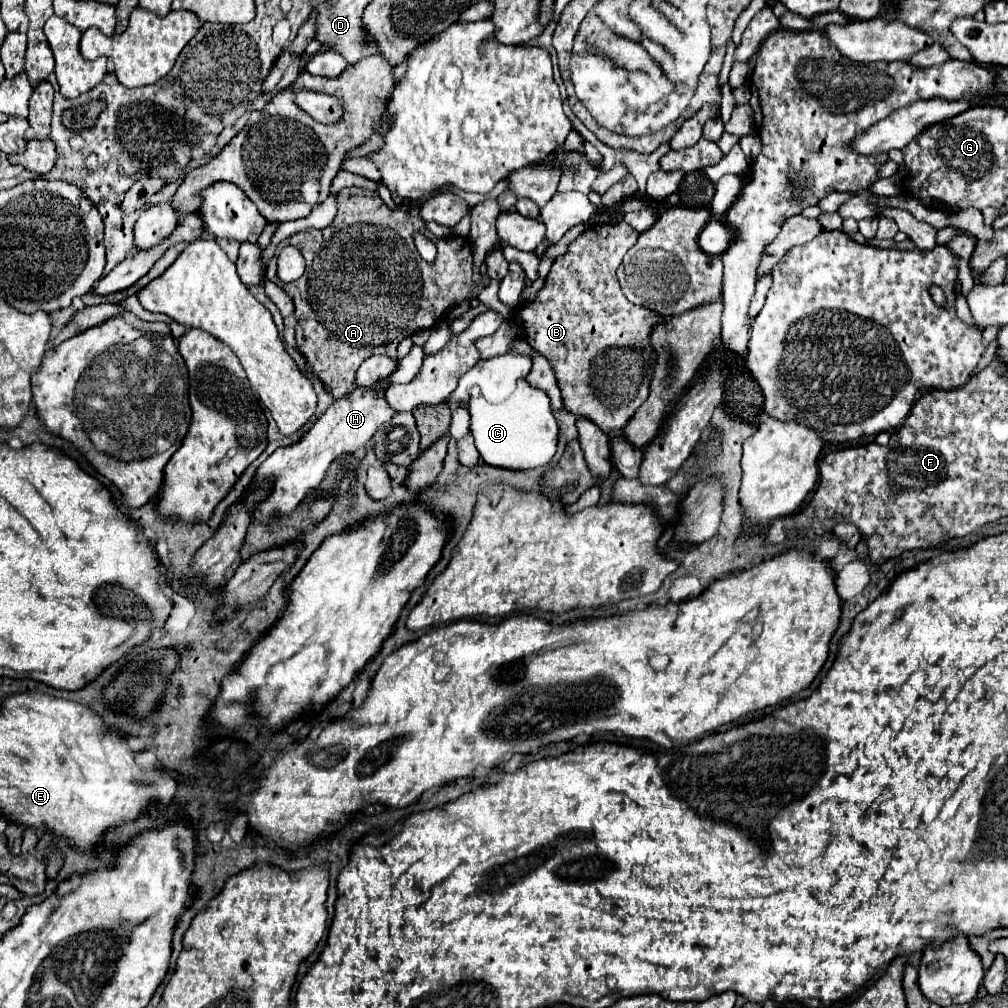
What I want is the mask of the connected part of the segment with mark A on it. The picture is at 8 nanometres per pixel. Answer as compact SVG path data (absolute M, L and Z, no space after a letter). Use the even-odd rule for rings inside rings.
M347 187L339 191L337 199L339 213L327 229L305 229L283 239L277 245L275 255L267 265L267 279L293 297L297 317L297 347L307 359L307 369L317 375L325 387L329 387L335 399L341 399L355 389L355 371L367 357L377 353L395 359L397 345L405 339L405 333L413 335L415 331L431 329L439 321L439 317L443 317L443 313L451 309L451 305L477 297L481 287L485 285L473 281L473 253L469 239L457 235L439 239L427 231L421 217L387 207L381 197L369 189ZM415 231L427 235L437 245L437 261L433 265L425 263L419 257L413 243ZM287 245L297 247L305 257L305 273L301 275L301 279L291 283L283 283L277 277L277 257Z

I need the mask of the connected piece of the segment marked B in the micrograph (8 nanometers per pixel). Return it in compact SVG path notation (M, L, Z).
M625 221L615 225L589 227L569 245L565 255L555 259L547 275L547 285L539 291L537 299L515 309L513 313L517 329L525 335L527 343L551 363L559 381L565 409L575 413L577 417L587 417L603 433L621 431L627 425L637 407L647 399L655 369L657 353L653 351L653 347L649 349L647 339L651 329L661 325L663 317L653 313L651 309L629 303L615 275L617 267L623 261L623 255L633 243L637 243L637 237L639 233L631 229L631 225L625 225Z

